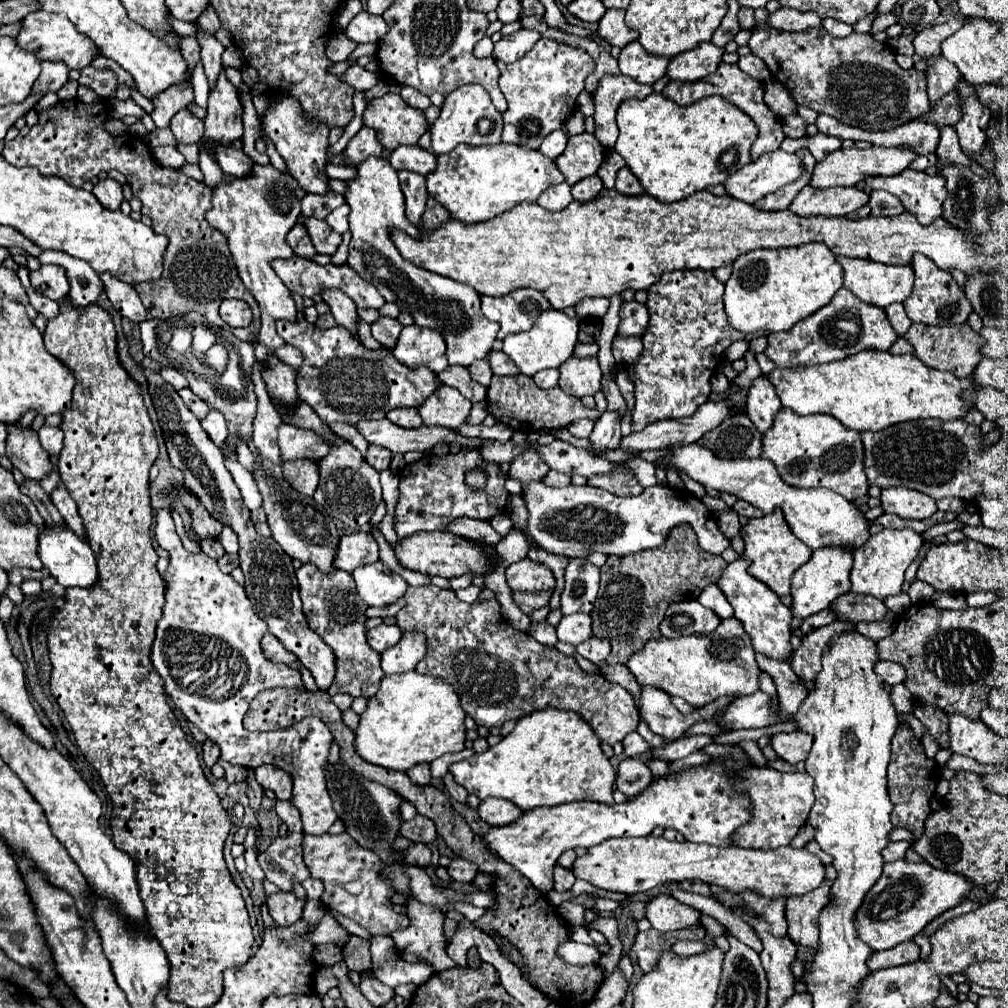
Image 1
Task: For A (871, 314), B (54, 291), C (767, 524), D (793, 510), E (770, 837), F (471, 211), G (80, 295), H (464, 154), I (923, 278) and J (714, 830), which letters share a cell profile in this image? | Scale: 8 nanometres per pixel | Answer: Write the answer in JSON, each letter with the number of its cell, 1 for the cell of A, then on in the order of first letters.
{"A":1,"B":2,"C":3,"D":4,"E":5,"F":6,"G":7,"H":6,"I":8,"J":9}

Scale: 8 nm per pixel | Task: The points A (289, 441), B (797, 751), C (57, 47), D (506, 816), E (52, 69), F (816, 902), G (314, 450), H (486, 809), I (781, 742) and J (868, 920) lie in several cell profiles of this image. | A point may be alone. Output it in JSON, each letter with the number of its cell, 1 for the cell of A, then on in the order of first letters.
{"A":1,"B":2,"C":3,"D":4,"E":5,"F":6,"G":1,"H":4,"I":2,"J":7}

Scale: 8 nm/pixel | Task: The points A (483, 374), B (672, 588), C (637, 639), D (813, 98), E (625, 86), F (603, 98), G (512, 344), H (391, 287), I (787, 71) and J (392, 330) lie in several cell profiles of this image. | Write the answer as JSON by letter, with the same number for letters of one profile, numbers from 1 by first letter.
{"A":1,"B":2,"C":2,"D":3,"E":4,"F":4,"G":5,"H":6,"I":3,"J":7}

